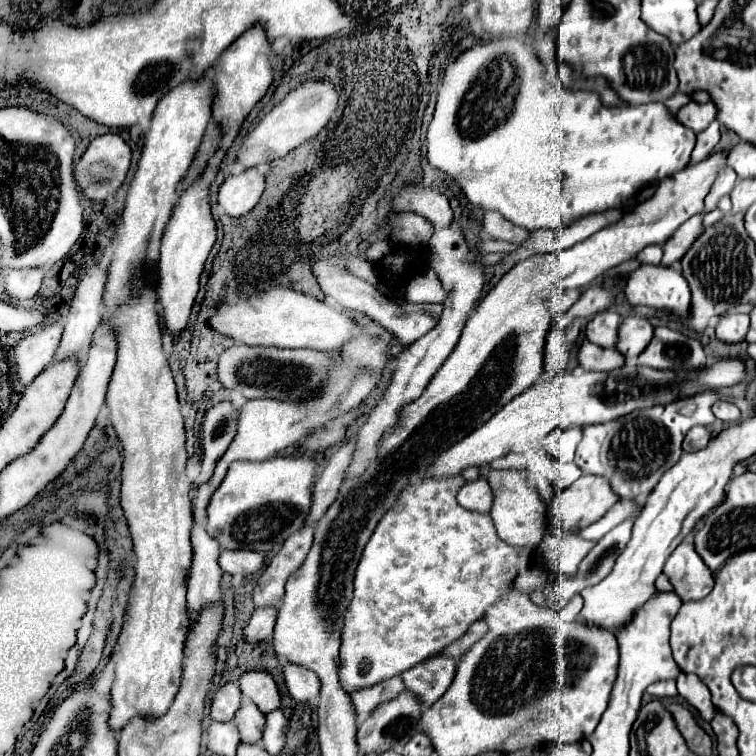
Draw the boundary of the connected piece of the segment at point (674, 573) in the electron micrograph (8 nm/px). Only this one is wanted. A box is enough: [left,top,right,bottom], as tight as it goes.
[664,543,714,601]

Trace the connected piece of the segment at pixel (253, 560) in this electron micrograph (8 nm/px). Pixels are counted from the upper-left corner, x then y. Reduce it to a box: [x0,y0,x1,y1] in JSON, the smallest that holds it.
[218,549,264,577]

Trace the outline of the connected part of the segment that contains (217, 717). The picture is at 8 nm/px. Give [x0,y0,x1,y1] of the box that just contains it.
[210,683,240,721]

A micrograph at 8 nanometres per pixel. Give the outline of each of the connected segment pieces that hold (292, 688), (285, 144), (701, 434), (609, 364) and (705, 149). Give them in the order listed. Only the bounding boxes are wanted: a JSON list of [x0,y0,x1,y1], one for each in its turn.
[[284,663,320,703],[236,81,338,167],[682,427,712,451],[578,341,624,371],[688,127,720,167]]

